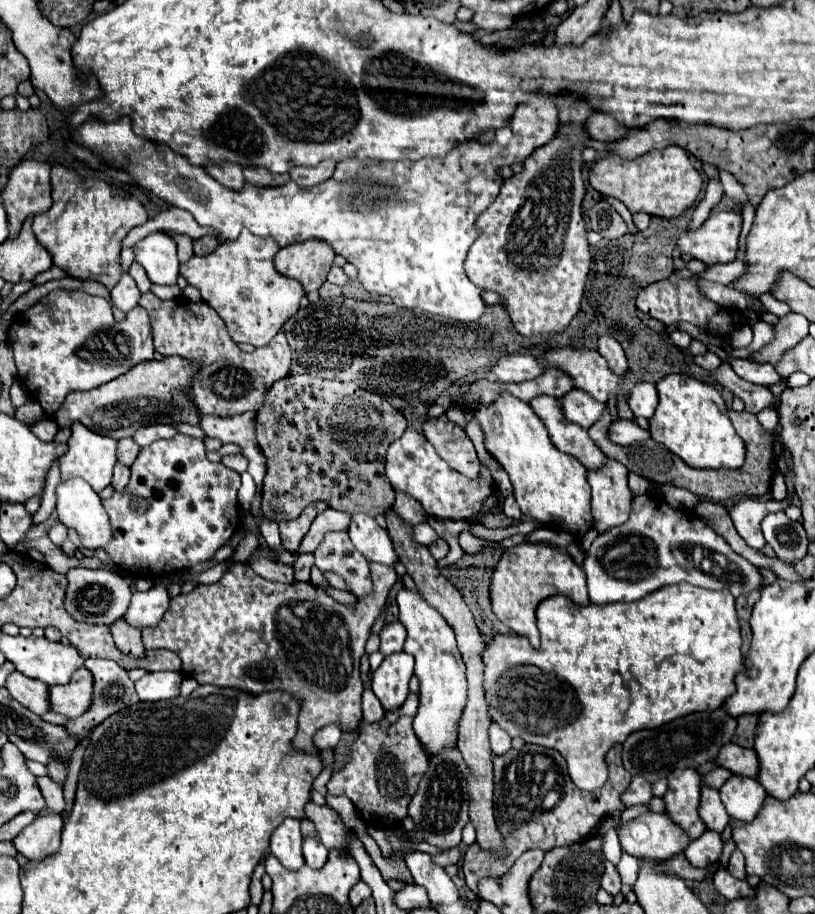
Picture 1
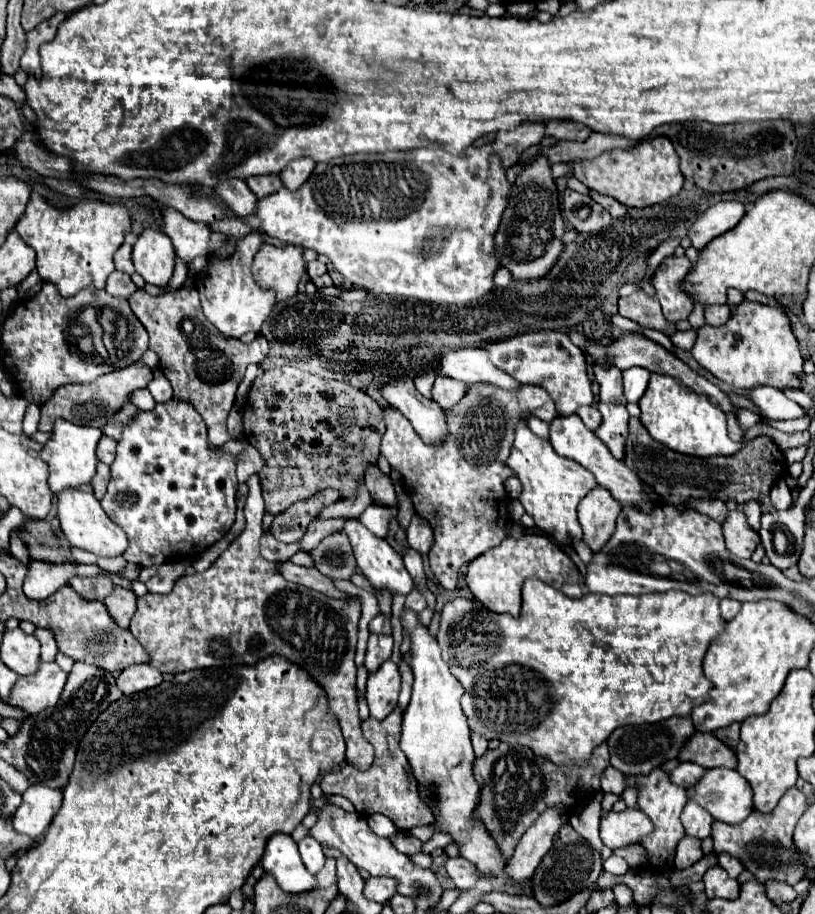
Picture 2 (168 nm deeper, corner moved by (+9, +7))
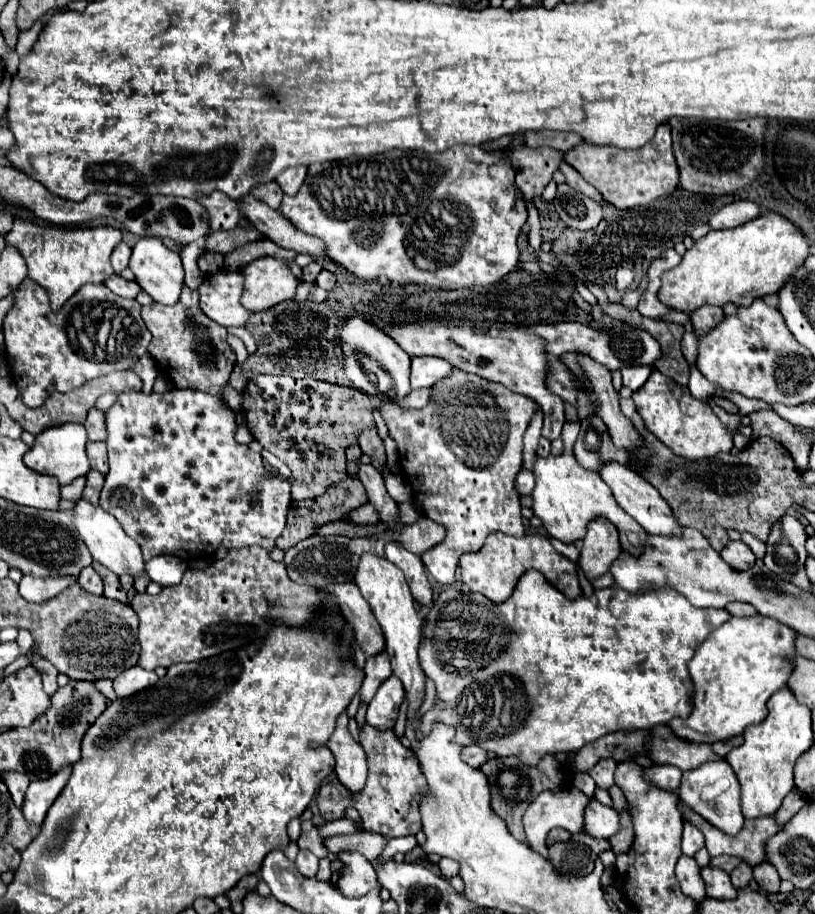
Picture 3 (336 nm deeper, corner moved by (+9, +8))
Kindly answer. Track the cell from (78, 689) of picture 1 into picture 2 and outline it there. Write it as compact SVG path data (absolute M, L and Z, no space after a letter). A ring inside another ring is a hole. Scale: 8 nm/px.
M53 662L41 664L35 674L21 676L11 690L13 708L21 708L27 716L39 714L45 708L53 708L59 700L59 694L67 682L67 674Z

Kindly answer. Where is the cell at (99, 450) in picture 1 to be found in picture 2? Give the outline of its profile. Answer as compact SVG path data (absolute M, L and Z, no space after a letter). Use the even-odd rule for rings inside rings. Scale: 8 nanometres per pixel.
M57 420L55 428L51 432L51 438L45 442L43 450L39 452L39 458L47 462L49 466L49 486L55 494L59 494L65 488L73 488L79 484L91 482L95 476L95 466L97 466L97 456L95 448L101 438L101 432L97 428L89 426L77 426L65 420Z

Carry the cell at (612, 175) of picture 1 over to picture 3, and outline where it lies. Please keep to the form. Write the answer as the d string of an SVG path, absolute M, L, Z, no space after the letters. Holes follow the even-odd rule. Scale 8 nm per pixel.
M659 125L655 137L641 149L619 149L613 145L591 145L583 141L575 149L565 153L565 163L579 171L579 175L601 191L603 199L619 209L631 209L637 205L647 205L661 195L669 195L677 189L679 173L671 151L671 129L669 125Z

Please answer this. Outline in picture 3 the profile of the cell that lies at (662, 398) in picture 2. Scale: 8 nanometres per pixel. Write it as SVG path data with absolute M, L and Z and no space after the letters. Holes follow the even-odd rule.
M653 369L651 377L647 379L647 385L643 385L643 389L633 393L633 401L637 413L645 421L645 427L659 441L663 441L675 455L681 455L685 459L703 459L713 457L721 451L729 453L733 447L733 437L725 431L725 427L713 413L711 405L695 399L687 391L687 387L677 385L673 379L665 377L657 369Z

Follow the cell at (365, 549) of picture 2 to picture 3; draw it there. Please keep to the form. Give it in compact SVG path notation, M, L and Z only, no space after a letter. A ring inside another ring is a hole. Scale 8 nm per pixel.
M363 553L359 567L357 567L357 573L355 573L355 585L363 593L365 601L371 605L371 611L373 611L377 623L381 625L381 631L385 635L385 649L391 657L393 673L401 679L401 683L407 691L407 701L409 701L407 717L417 727L417 723L419 723L417 709L423 701L423 689L425 689L425 673L419 667L419 659L417 659L423 615L413 605L413 595L409 591L407 579L403 577L401 569L385 557L377 557L373 553Z

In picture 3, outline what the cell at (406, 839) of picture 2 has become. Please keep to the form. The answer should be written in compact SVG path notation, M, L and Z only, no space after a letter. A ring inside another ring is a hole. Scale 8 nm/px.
M361 831L361 833L353 833L353 835L335 835L327 839L327 849L331 853L341 853L341 851L357 851L367 859L375 859L383 853L383 849L387 847L389 839L385 839L379 833L369 833L369 831Z

